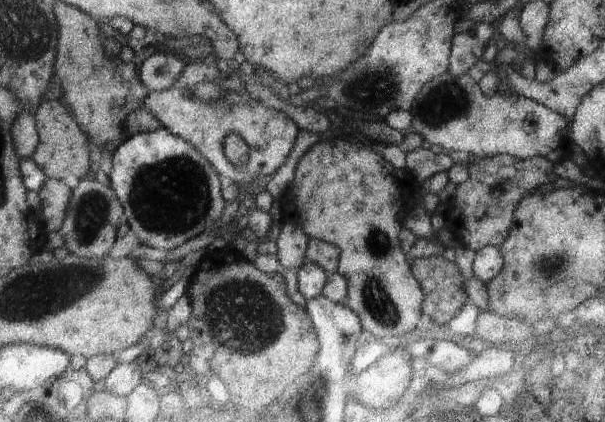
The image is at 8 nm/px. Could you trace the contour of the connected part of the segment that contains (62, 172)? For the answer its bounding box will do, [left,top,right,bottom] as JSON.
[33,99,93,186]

